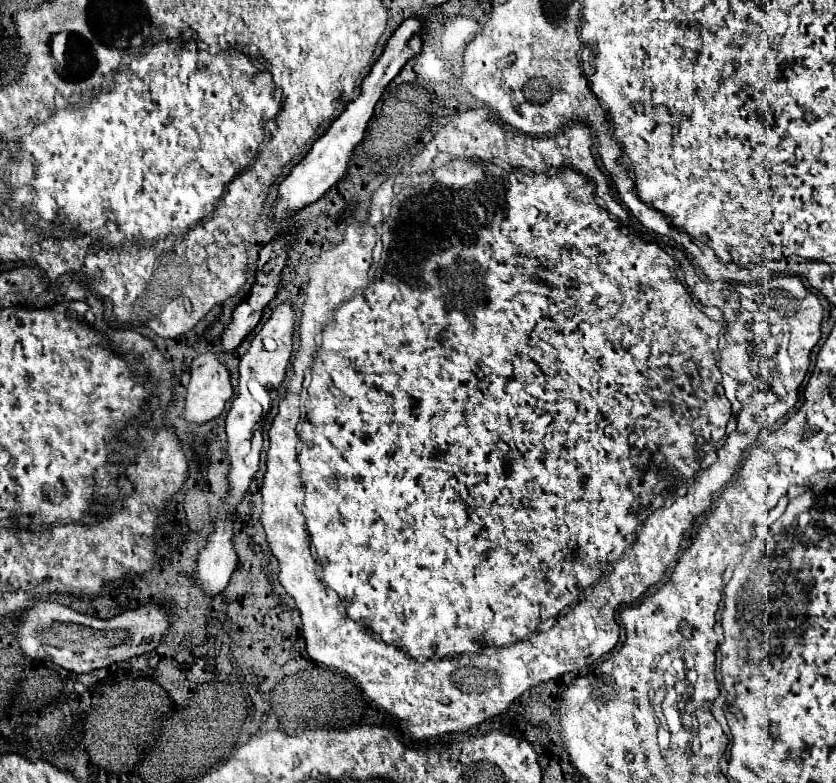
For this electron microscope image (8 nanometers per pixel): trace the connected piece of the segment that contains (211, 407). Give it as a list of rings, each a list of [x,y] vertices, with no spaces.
[[[202,353],[192,361],[190,375],[192,377],[190,377],[190,385],[188,385],[184,413],[190,423],[206,423],[206,421],[218,417],[224,411],[226,401],[234,395],[234,389],[230,383],[230,373],[228,373],[226,365],[216,357],[216,353]]]

